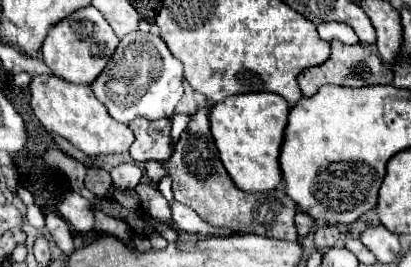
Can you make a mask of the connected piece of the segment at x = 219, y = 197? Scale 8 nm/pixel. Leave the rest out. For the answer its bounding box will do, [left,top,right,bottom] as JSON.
[146,109,298,241]

